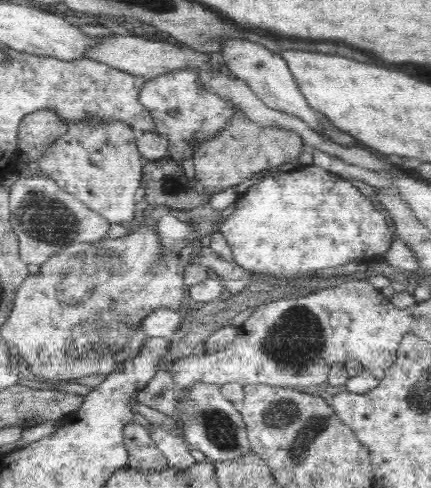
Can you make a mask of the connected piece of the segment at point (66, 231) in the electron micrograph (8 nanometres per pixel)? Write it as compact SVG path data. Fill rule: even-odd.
M17 174L17 179L9 186L8 194L9 222L19 240L20 258L27 264L44 264L51 256L63 251L64 248L72 244L92 243L108 237L108 229L111 223L100 214L87 208L84 203L74 198L72 194L62 190L62 187L54 182L53 178L38 174L38 176L28 176L27 174Z

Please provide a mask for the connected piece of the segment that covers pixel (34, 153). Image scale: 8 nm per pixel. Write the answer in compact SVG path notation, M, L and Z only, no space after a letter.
M47 109L33 114L27 115L18 126L19 131L19 160L24 162L35 161L39 159L42 154L46 154L46 150L54 144L58 138L62 138L66 132L69 132L70 125L63 124L62 119L54 113L54 111Z

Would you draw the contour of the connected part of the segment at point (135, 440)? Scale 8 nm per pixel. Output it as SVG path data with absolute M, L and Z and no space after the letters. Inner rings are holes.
M124 424L124 446L128 451L127 466L137 471L162 471L168 467L166 457L142 425Z

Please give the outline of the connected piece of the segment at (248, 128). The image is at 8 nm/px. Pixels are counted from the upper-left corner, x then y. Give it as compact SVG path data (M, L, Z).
M236 108L230 123L224 126L217 136L196 146L192 162L196 180L207 193L213 194L238 186L269 167L295 162L304 150L302 139L296 132L277 126L263 127L255 124L240 108Z

